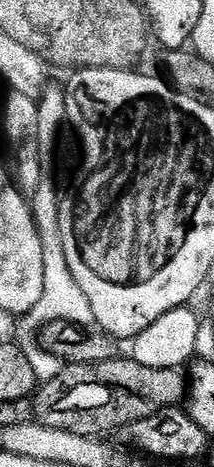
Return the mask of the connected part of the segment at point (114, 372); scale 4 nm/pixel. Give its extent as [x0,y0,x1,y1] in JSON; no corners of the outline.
[33,356,188,436]

